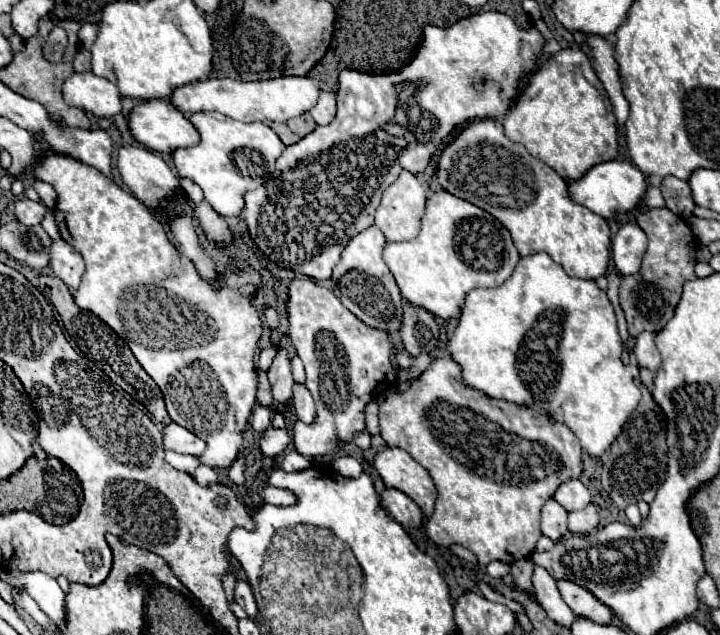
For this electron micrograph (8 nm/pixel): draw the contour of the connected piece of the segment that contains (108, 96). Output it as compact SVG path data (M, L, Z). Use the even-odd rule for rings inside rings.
M75 72L63 82L63 100L69 106L109 118L121 112L121 98L113 82L97 78L93 72Z

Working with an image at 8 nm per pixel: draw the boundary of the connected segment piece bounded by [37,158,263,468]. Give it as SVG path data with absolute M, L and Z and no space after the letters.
M45 158L39 180L51 184L59 196L55 206L55 220L61 238L69 242L87 264L81 286L73 292L75 302L83 310L91 310L107 322L133 350L143 370L157 382L163 392L169 416L179 426L191 430L207 442L201 462L211 468L229 468L241 450L243 430L255 404L255 352L263 332L257 308L251 304L263 278L257 270L249 268L241 256L233 258L235 270L219 274L219 286L201 278L191 260L169 242L163 226L147 208L133 206L133 194L119 188L111 178L99 170L73 162L73 158Z

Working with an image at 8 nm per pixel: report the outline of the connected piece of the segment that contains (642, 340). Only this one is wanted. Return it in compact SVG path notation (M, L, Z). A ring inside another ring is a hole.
M643 332L637 336L635 340L635 348L633 348L635 356L637 356L637 362L639 362L639 368L647 368L651 372L659 370L661 366L661 356L655 348L655 334L651 332Z

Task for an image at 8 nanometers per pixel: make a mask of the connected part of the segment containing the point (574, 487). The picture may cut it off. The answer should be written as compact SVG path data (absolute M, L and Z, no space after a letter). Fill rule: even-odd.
M567 480L563 482L557 492L553 494L553 498L567 510L567 512L573 512L573 510L581 510L585 508L589 502L591 502L591 494L587 490L585 484L581 484L579 480Z

